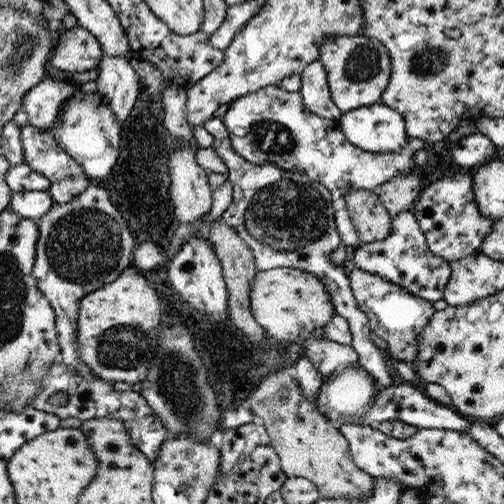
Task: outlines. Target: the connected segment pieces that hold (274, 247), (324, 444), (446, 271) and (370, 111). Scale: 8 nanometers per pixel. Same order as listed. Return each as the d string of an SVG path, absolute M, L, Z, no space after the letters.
M220 117L207 120L203 128L214 137L211 148L228 168L228 178L233 186L234 200L220 217L253 250L257 270L287 266L321 278L332 298L334 310L349 322L351 346L359 356L358 364L369 371L381 386L393 386L394 378L386 366L386 352L370 340L369 318L360 310L349 278L340 265L330 261L330 254L338 248L341 235L335 223L329 187L316 182L309 175L286 171L275 164L260 166L248 162L231 149L230 135Z
M286 365L264 376L258 386L250 393L245 401L245 405L253 412L257 420L263 423L264 428L268 431L272 448L280 457L281 469L287 477L302 477L310 479L320 490L322 498L332 497L360 497L368 496L373 493L373 475L363 471L353 461L352 449L349 441L342 434L338 425L328 419L324 413L316 406L316 403L310 402L302 394L301 386L293 374L292 366Z
M413 211L393 217L392 229L385 239L362 243L354 250L356 267L370 274L378 274L390 282L399 284L408 292L424 300L438 302L445 297L445 289L452 277L452 266L445 258L429 249L425 233Z
M381 102L346 112L337 123L350 143L374 153L400 150L409 138L405 117Z

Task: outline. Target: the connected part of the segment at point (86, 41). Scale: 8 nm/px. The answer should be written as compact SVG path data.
M86 27L61 30L54 47L50 67L60 71L83 73L96 69L102 62L104 50L97 37Z

